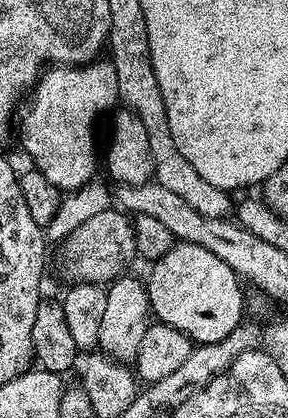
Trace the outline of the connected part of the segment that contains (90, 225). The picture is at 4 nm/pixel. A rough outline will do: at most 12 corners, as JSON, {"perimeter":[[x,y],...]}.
{"perimeter":[[111,207],[67,235],[67,282],[109,286],[136,261],[133,220]]}

